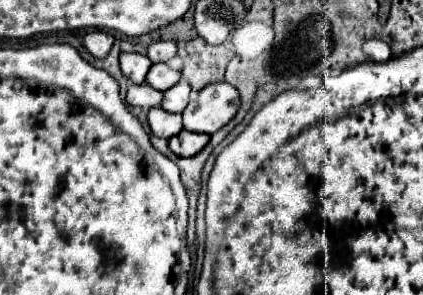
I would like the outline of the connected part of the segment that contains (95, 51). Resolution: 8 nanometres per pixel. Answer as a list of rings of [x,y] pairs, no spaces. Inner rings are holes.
[[[95,30],[95,32],[89,32],[85,34],[83,38],[83,44],[85,48],[95,56],[95,58],[103,58],[109,54],[111,46],[113,46],[113,36],[107,34],[107,32],[101,32],[101,30]]]

